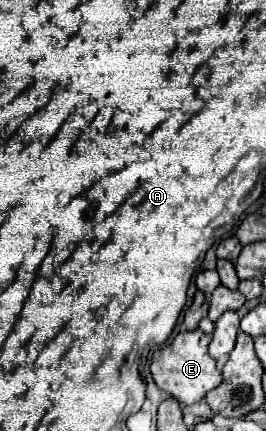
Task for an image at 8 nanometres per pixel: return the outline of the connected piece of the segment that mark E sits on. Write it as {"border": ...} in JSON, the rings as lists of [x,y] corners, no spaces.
{"border":[[[195,329],[195,331],[179,333],[173,339],[173,343],[157,349],[151,357],[151,367],[149,367],[151,377],[157,383],[157,387],[185,405],[193,405],[201,401],[207,395],[207,391],[215,389],[223,381],[221,371],[215,365],[215,359],[207,355],[209,343],[211,343],[211,335],[203,333],[201,329]]]}

